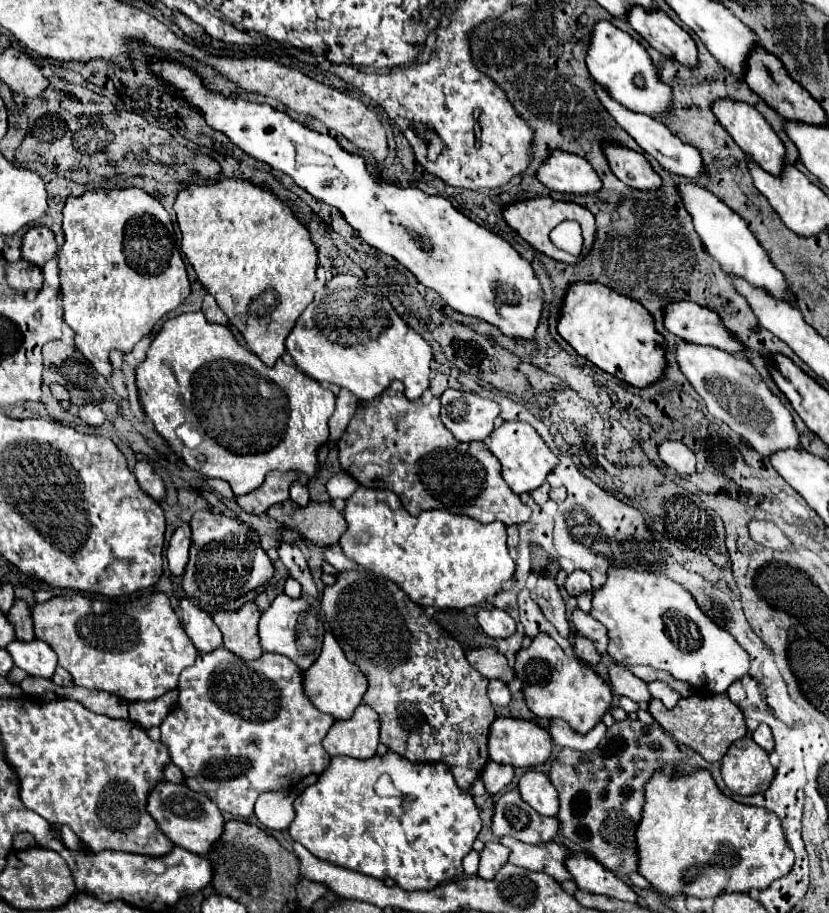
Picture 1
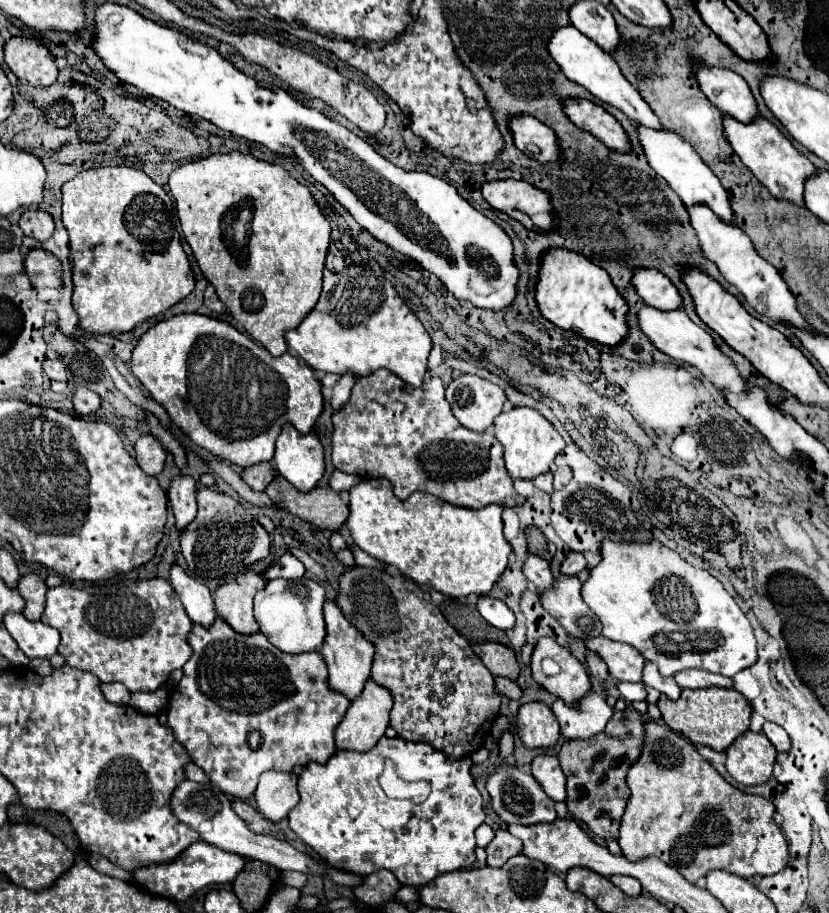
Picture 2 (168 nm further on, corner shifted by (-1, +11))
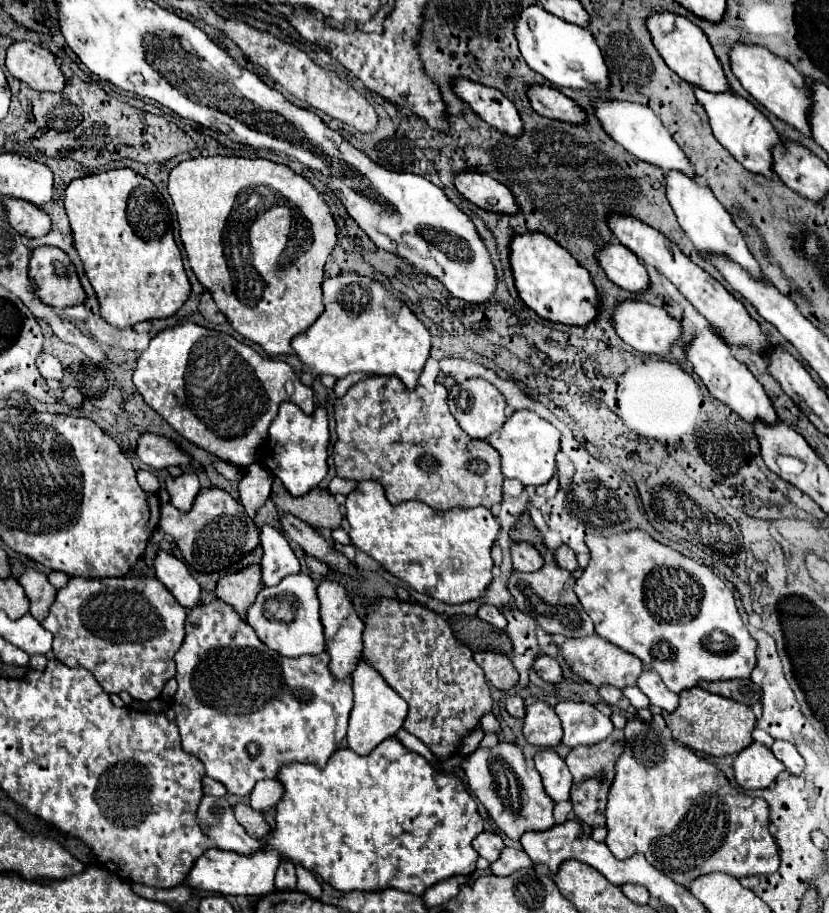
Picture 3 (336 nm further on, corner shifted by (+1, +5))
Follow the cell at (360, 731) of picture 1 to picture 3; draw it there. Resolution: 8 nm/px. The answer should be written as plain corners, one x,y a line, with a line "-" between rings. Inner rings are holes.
362,660
360,666
356,668
352,682
354,682
352,684
354,708
350,712
346,742
348,742
348,748
354,750
356,754
370,754
370,750
374,750
382,740
392,738
400,730
400,726
406,718
408,704
386,682
382,682
382,676
378,676
378,672
374,672
366,664
366,660

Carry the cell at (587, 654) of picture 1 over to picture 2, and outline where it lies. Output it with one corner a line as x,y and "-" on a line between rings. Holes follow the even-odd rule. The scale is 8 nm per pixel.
586,652
586,662
588,662
588,670
590,670
590,674
592,674
594,678
598,678
598,680
608,680
610,674
608,674
606,664
600,660
598,654

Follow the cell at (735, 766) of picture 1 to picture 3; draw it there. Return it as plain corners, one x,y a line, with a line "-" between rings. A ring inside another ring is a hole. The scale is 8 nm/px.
752,742
734,760
734,778
740,788
768,788
776,776
784,770
784,764
772,754
770,748
760,742

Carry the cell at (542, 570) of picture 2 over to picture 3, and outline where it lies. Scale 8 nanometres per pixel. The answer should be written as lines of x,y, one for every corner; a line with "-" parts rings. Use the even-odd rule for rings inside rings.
526,542
512,546
512,562
514,562
514,570
518,572
536,572
544,564
538,550

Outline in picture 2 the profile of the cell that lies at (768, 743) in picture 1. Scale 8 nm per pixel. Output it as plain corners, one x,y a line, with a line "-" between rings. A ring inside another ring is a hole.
766,722
762,732
770,738
770,742
774,744
774,748
776,748
778,752
788,752
788,750
790,750
790,746
792,746
790,736
788,736
788,734
784,732
784,728
780,728
778,724
774,724
774,722

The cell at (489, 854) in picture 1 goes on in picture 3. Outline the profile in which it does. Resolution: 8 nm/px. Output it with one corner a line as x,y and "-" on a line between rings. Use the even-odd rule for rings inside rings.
506,846
502,850
500,858
490,864
490,870
492,870
492,874
508,876
518,868
530,868
530,866
532,866
532,860
528,858
528,854
522,848
508,848

